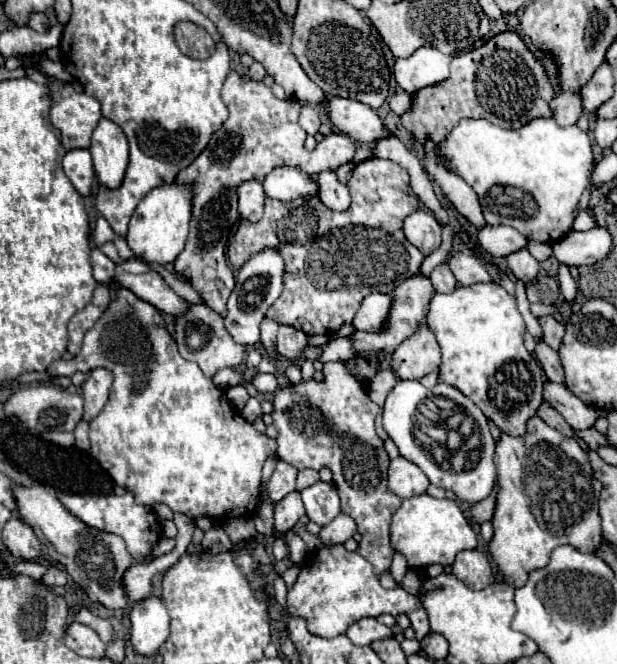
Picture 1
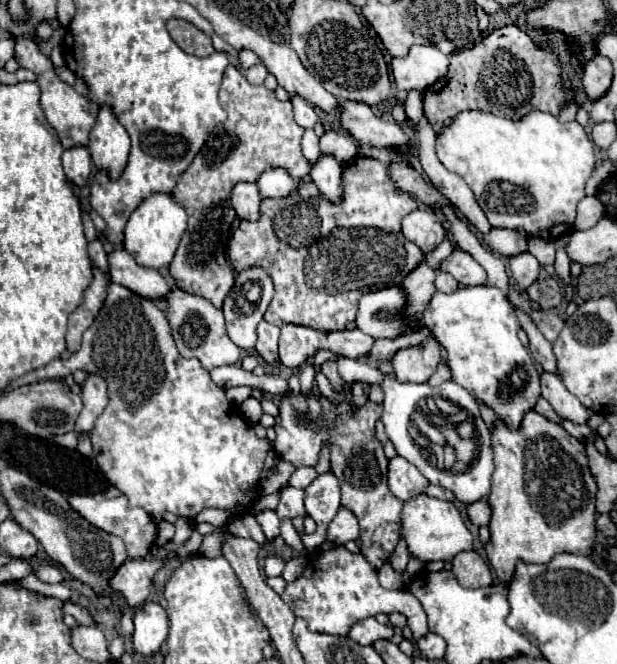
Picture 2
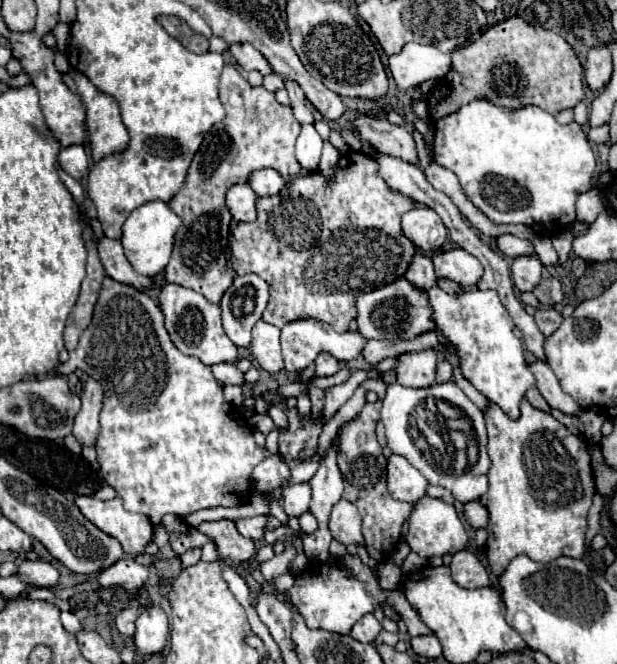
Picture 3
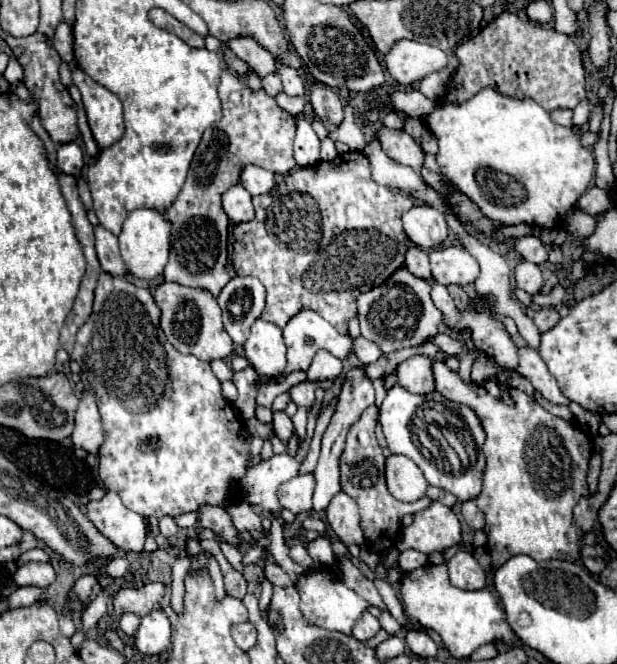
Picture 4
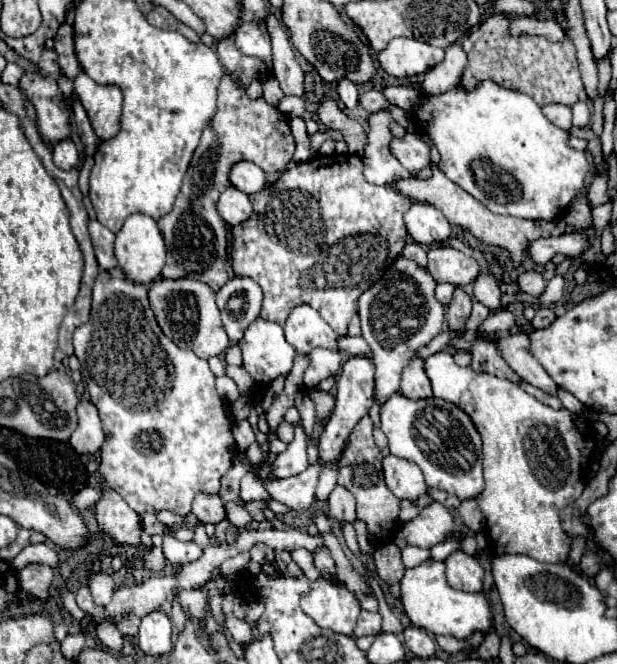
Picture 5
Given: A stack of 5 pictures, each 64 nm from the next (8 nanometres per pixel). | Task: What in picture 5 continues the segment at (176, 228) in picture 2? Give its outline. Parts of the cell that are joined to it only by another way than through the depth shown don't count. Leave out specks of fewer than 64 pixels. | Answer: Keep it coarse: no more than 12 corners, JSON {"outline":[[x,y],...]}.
{"outline":[[126,218],[116,258],[128,280],[150,284],[166,262],[158,222]]}

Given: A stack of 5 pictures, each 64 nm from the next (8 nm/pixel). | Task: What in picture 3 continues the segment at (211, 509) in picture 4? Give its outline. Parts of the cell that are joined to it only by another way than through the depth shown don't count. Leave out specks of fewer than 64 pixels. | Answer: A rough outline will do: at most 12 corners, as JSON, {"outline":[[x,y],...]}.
{"outline":[[232,520],[202,522],[220,558],[244,576],[256,544],[240,536]]}

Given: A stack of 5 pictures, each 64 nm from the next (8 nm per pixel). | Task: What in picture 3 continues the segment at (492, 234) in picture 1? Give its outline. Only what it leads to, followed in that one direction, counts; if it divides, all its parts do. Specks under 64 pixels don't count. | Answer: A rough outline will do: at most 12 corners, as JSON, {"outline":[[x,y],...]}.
{"outline":[[512,234],[496,236],[498,250],[510,258],[534,254],[532,242]]}

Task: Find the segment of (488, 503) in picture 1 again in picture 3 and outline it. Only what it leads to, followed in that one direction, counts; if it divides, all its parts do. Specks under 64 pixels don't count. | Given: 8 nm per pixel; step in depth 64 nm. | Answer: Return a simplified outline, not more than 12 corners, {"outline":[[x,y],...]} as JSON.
{"outline":[[478,500],[464,506],[472,528],[488,524],[488,510]]}

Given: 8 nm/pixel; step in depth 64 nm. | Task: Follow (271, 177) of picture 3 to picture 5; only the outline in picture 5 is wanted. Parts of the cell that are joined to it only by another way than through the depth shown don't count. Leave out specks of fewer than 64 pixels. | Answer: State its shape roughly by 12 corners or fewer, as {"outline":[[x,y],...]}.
{"outline":[[240,162],[232,168],[232,186],[256,194],[268,186],[260,166]]}

